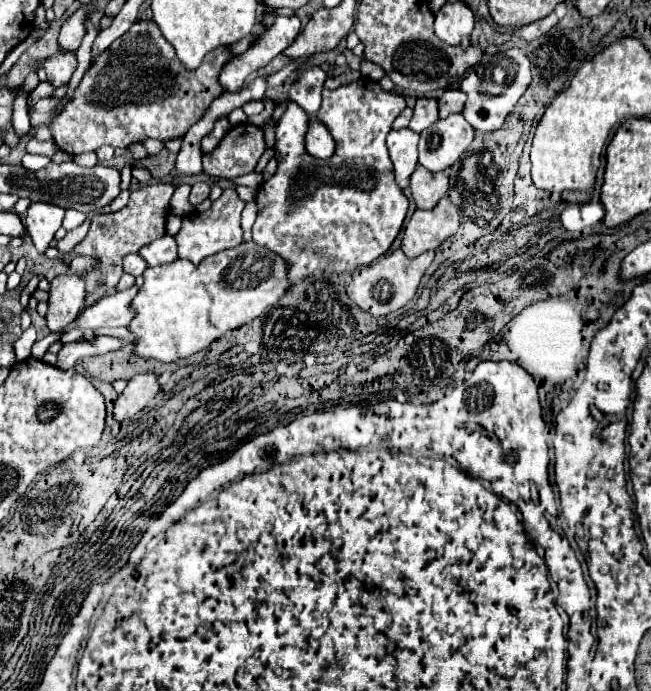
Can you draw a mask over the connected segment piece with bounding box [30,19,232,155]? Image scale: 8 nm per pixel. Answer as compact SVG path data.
M138 19L124 37L118 37L104 55L96 59L96 65L90 65L86 71L80 87L76 89L74 99L64 103L62 113L54 113L56 99L40 99L34 109L30 111L30 123L36 129L38 125L52 121L52 137L58 145L58 149L78 155L86 151L96 151L102 145L110 147L130 147L132 143L142 143L144 139L160 139L168 141L174 137L184 137L184 133L208 111L210 103L222 95L222 85L218 81L222 67L232 59L230 47L214 49L204 57L200 67L188 71L176 57L176 51L164 35L160 33L154 19Z

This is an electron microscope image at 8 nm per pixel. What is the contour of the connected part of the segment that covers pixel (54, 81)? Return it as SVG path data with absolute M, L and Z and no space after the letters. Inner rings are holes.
M56 53L54 57L46 59L40 63L42 69L46 69L46 75L48 75L48 83L52 87L60 87L60 85L66 85L76 69L78 61L74 57L74 53Z

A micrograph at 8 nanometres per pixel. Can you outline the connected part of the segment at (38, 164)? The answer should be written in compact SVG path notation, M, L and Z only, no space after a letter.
M24 155L22 159L22 165L30 171L38 171L42 167L46 167L50 163L50 157L44 157L44 155Z

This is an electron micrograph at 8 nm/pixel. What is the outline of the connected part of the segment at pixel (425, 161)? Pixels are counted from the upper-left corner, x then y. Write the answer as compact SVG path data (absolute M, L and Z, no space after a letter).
M454 113L438 119L432 127L420 133L418 163L428 171L444 171L452 167L474 139L474 129L464 115Z

